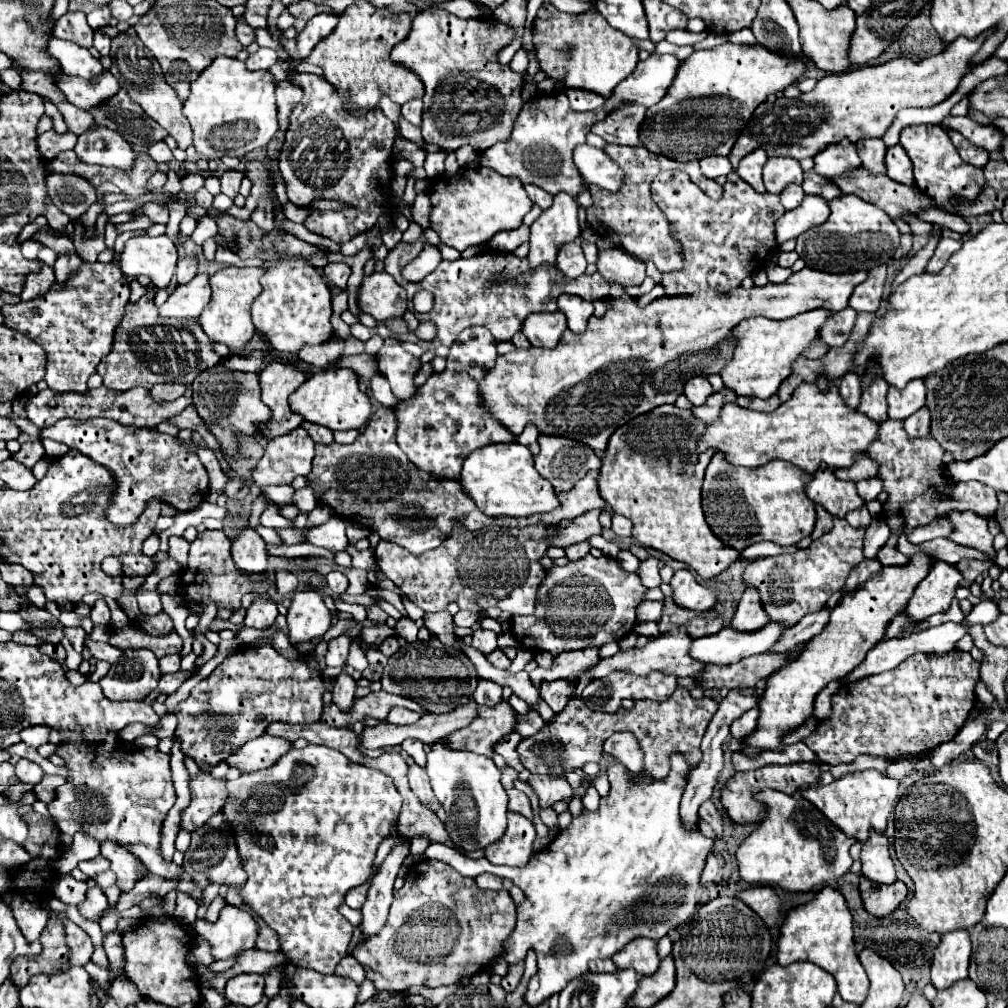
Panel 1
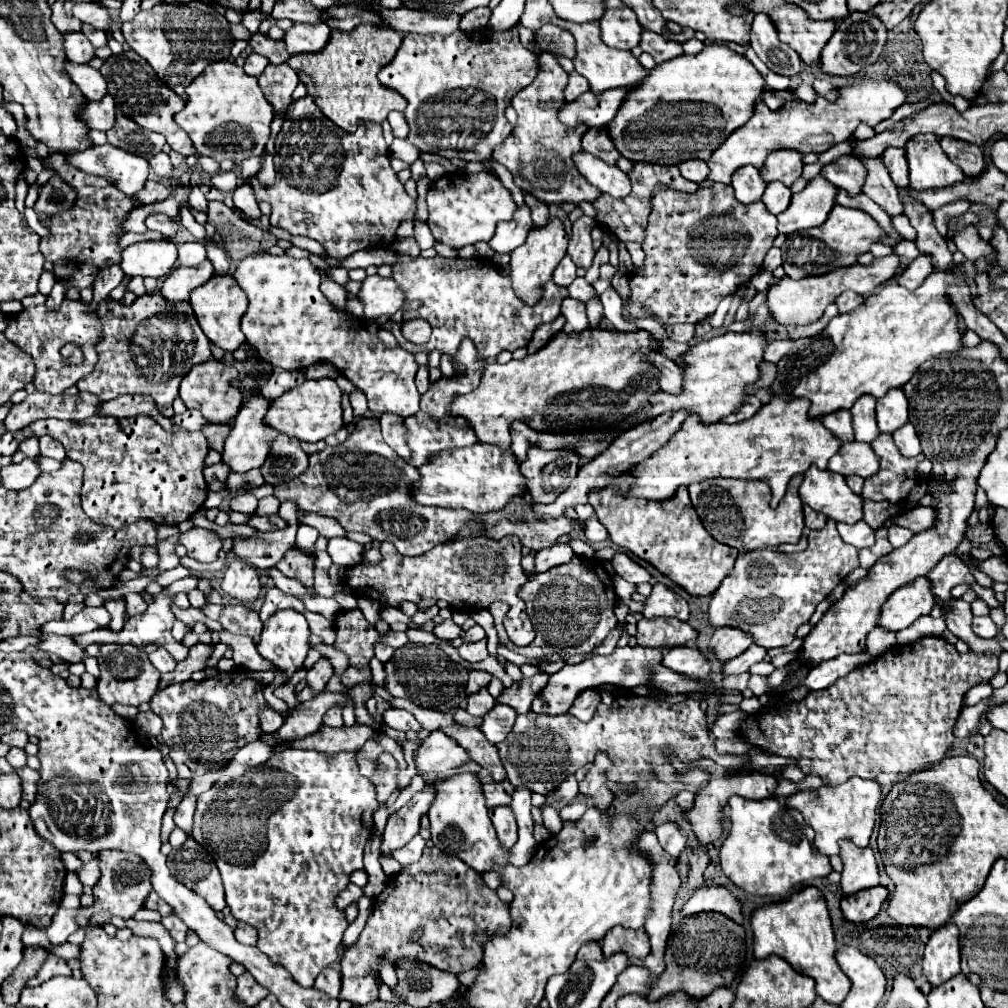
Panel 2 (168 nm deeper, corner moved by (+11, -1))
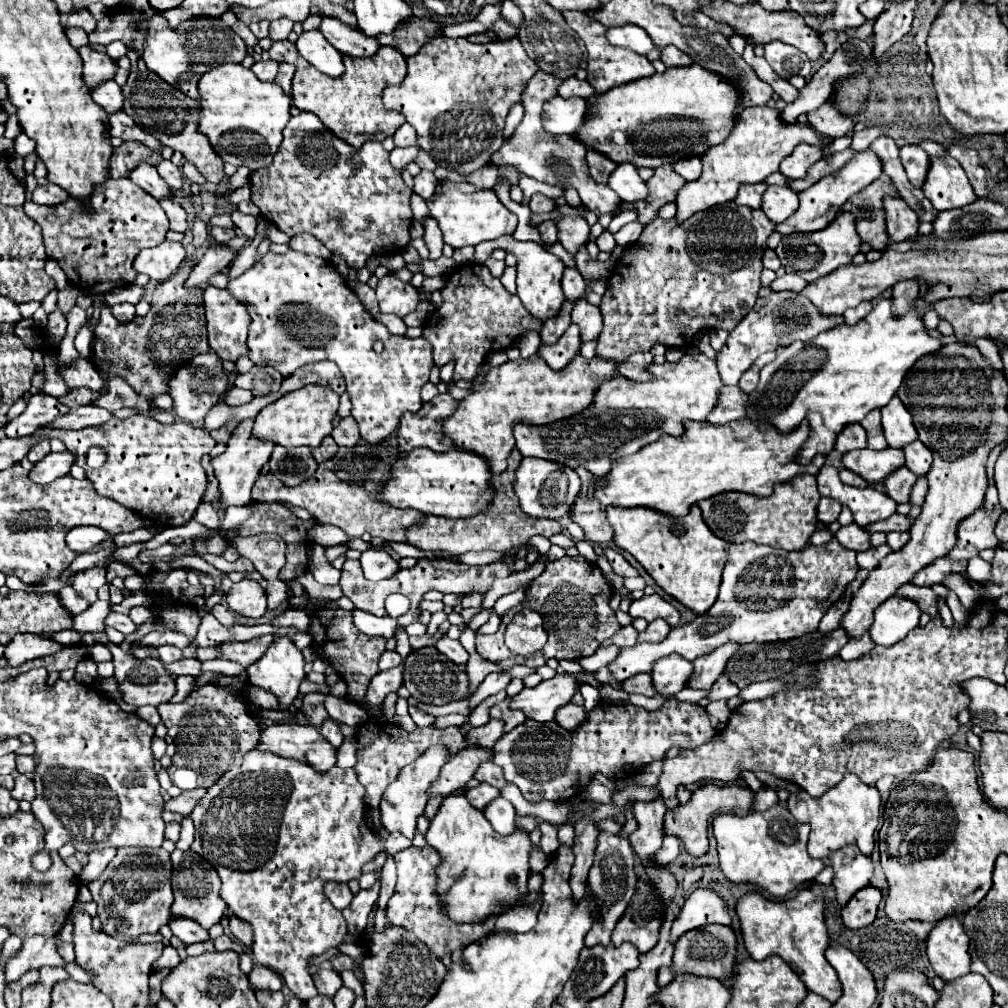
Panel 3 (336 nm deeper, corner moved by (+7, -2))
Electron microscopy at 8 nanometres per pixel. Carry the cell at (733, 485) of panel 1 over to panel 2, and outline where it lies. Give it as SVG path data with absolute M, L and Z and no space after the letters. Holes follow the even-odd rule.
M794 475L784 499L776 509L770 507L770 487L762 481L740 481L740 479L706 479L688 487L692 505L704 523L706 531L720 543L736 547L738 551L752 551L764 547L778 547L782 543L798 543L804 529L802 501L798 487L802 475Z

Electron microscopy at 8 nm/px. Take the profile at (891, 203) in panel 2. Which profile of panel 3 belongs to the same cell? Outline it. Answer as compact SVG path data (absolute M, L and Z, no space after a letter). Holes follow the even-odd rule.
M886 196L884 200L884 212L886 212L886 226L888 234L894 242L904 242L918 234L918 216L916 212L898 196Z

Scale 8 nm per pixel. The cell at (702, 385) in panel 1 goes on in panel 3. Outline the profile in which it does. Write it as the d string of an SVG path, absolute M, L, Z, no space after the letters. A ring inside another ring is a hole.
M640 352L640 354L634 354L630 358L626 358L624 362L620 362L618 366L618 372L624 376L624 378L630 378L630 380L650 380L652 374L648 372L646 366L652 364L652 354L650 352Z

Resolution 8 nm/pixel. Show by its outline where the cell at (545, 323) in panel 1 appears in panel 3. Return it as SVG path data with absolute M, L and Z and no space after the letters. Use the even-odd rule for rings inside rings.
M570 324L570 328L558 338L556 344L540 344L538 356L542 356L550 368L558 370L564 368L578 350L580 350L580 332L576 324Z

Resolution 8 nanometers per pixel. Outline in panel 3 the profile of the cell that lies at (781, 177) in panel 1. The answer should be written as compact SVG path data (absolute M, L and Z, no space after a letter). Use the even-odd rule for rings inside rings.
M798 144L798 148L794 148L794 152L782 160L780 172L790 180L804 178L806 170L820 158L822 158L822 148L814 148L810 144Z

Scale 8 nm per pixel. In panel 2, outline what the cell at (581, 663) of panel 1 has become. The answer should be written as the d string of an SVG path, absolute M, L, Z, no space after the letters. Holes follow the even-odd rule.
M538 673L530 679L522 679L520 683L514 683L512 687L504 689L504 693L496 699L496 703L510 705L514 707L516 713L528 713L534 697L538 695L538 691L542 691L542 685L546 685L546 681L548 673Z

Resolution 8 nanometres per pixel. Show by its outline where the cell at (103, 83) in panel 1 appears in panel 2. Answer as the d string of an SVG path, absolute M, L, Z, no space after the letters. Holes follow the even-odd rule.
M106 95L102 101L90 101L80 111L80 119L86 121L92 129L108 131L114 127L116 121L116 103L110 95Z

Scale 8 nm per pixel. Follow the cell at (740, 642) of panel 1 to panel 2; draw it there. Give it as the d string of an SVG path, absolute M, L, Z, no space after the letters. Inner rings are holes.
M672 647L668 653L664 653L662 665L688 679L704 679L710 673L710 663L700 649Z

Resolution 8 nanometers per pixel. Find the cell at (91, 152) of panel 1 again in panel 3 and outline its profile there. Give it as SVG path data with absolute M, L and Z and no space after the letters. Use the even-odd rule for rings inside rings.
M140 162L134 170L130 170L130 180L134 184L138 184L142 190L146 190L148 194L152 194L156 200L166 198L166 196L172 194L168 184L164 184L164 180L156 172L156 168L148 162Z

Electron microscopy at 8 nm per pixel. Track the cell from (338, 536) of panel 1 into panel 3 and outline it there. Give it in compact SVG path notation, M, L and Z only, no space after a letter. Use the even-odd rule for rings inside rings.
M364 550L360 556L360 564L364 570L364 576L368 580L384 580L386 576L392 576L398 570L398 562L392 560L386 552L380 550Z

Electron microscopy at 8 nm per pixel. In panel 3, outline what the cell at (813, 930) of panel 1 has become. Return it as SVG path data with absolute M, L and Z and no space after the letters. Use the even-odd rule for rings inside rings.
M802 888L792 898L770 900L762 894L750 892L738 900L736 906L740 928L744 934L744 944L754 960L764 960L768 954L778 954L784 958L792 970L802 978L810 992L834 1002L842 996L842 984L826 960L824 952L828 948L828 928L824 922L824 898L814 894L810 888Z

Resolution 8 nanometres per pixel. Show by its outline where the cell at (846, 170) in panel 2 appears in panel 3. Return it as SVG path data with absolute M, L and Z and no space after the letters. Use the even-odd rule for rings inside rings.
M882 174L864 190L860 190L842 208L856 216L858 234L862 242L868 242L876 250L884 250L888 246L888 234L886 234L886 222L884 222L884 210L882 210L884 194L898 196L896 188L892 186L892 180L886 174Z

